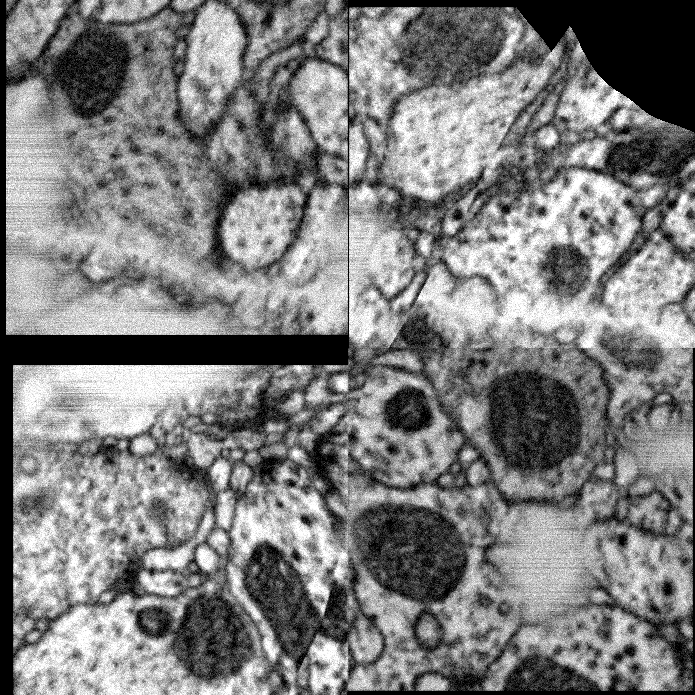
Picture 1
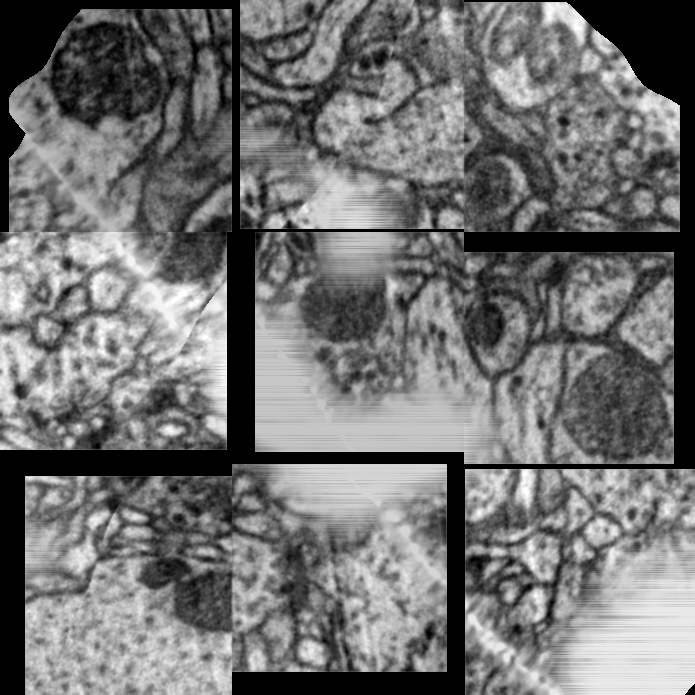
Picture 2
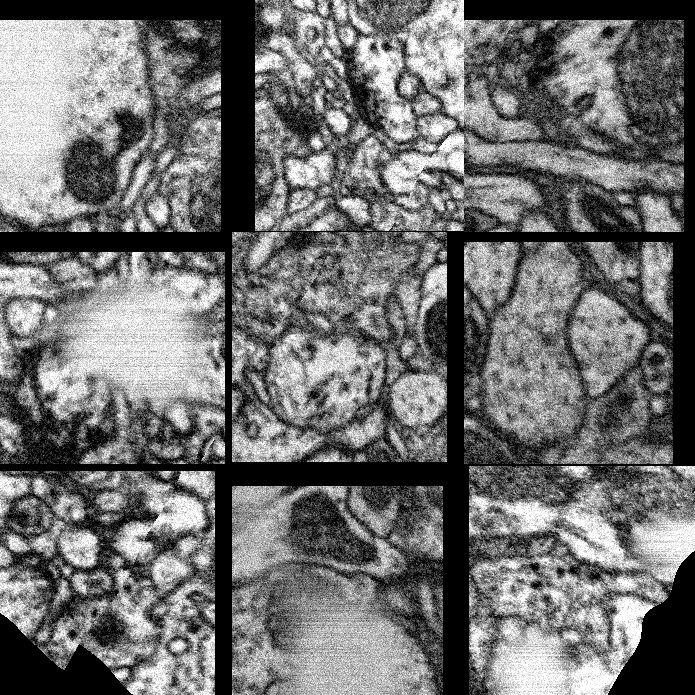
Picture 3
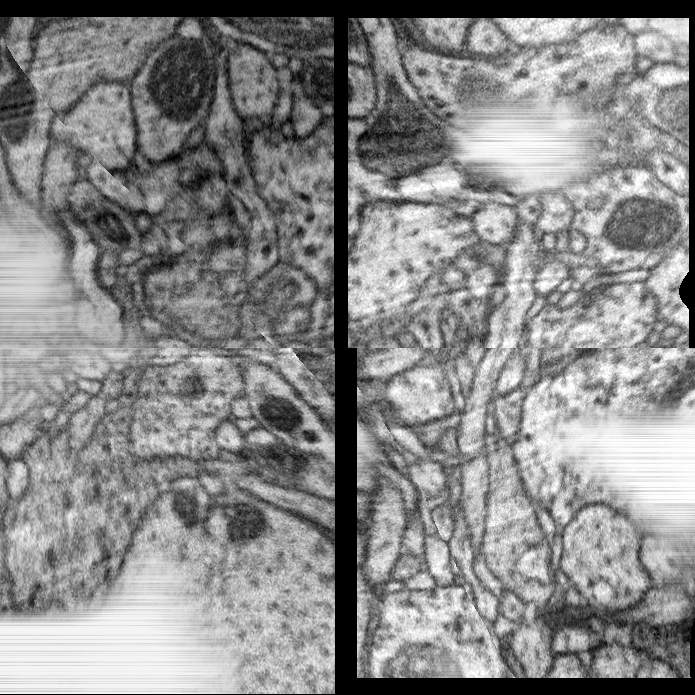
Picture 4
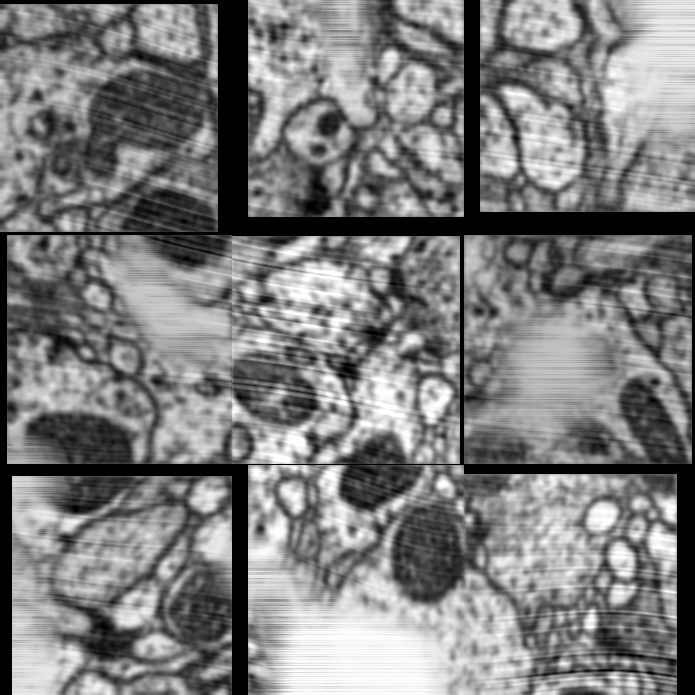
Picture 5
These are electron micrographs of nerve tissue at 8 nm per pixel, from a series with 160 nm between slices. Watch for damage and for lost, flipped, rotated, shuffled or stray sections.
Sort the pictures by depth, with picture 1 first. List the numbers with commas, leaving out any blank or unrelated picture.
1, 5, 2, 3, 4

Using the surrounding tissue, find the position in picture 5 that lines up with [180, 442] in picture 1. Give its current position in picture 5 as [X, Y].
[499, 380]

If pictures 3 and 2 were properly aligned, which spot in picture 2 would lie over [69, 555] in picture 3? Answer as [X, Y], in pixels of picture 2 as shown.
[546, 607]

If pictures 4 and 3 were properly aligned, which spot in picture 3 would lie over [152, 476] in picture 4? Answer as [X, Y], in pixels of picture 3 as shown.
[179, 120]

